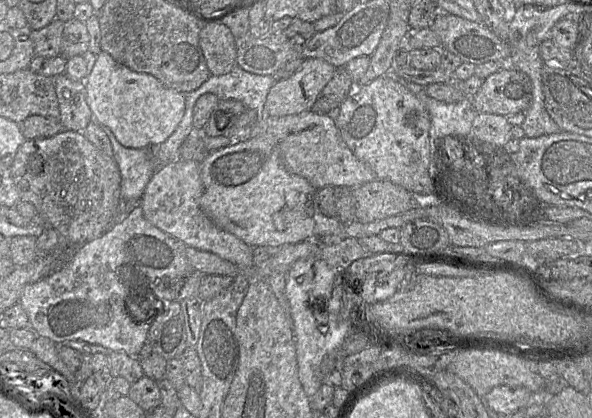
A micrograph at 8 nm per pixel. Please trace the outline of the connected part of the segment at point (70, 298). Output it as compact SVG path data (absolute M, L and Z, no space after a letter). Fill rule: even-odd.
M138 202L102 236L77 247L63 267L25 286L18 302L28 315L30 328L38 336L54 343L82 340L136 357L146 343L154 315L158 313L154 301L161 301L163 306L175 301L175 282L194 271L186 257L186 245L146 220ZM129 296L134 296L134 303L141 304L142 312L137 313L147 314L146 321L136 321L130 315L126 306Z

